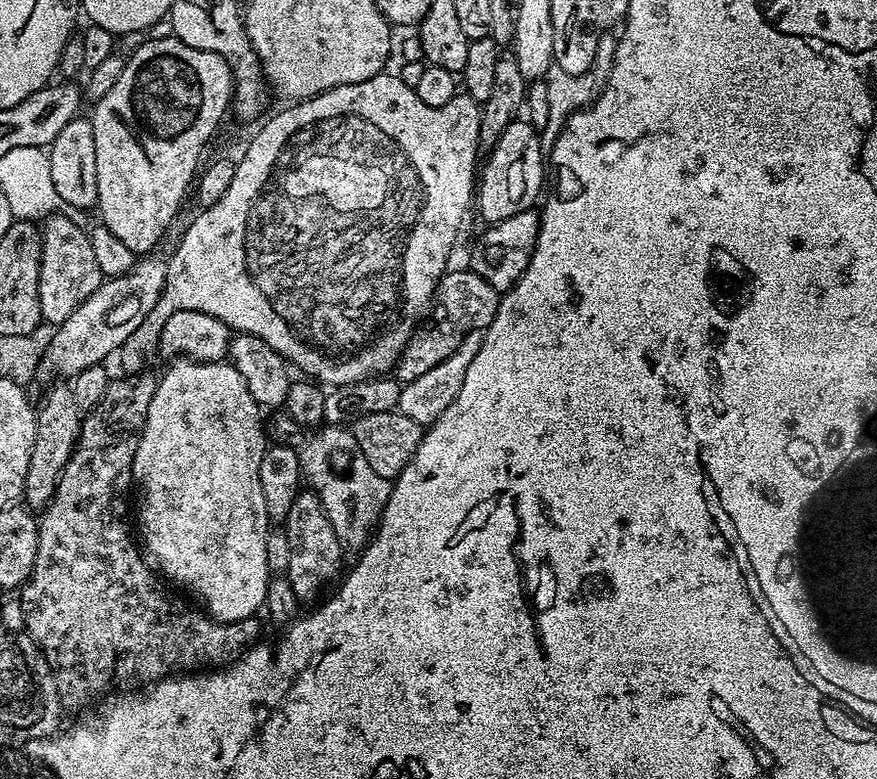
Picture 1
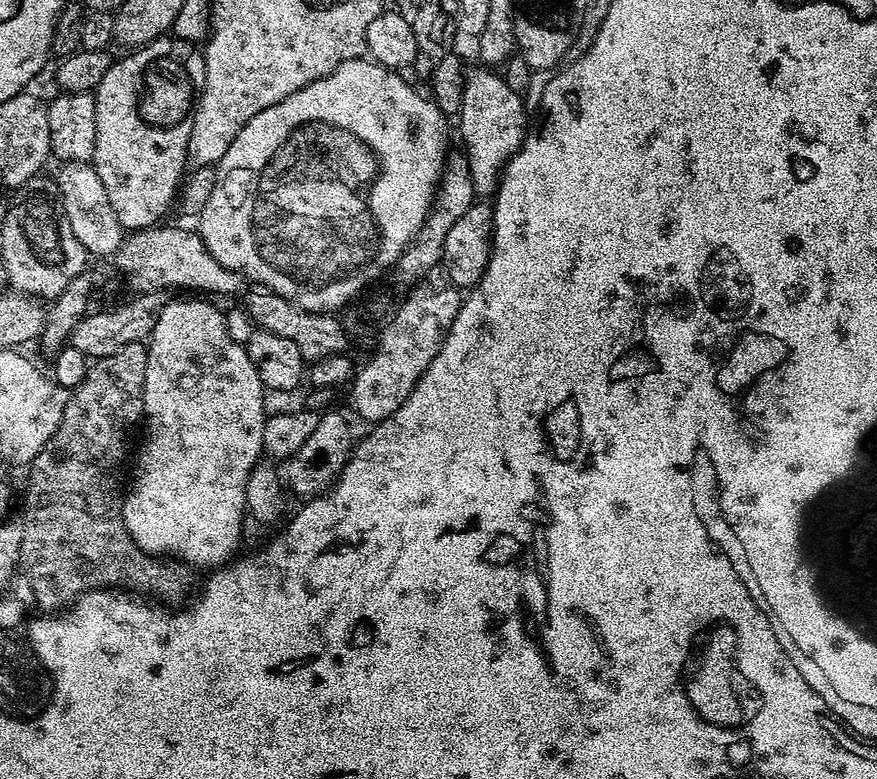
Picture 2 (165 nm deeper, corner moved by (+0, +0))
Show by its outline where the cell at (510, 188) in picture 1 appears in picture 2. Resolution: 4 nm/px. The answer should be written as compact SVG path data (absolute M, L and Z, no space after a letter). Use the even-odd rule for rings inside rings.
M476 66L469 71L464 78L464 89L462 90L462 106L458 113L460 120L460 140L464 143L462 152L467 157L470 178L472 180L474 193L482 198L491 197L499 184L499 179L504 175L504 168L509 160L523 144L526 135L524 128L524 104L520 96L499 76L499 71L488 66Z

